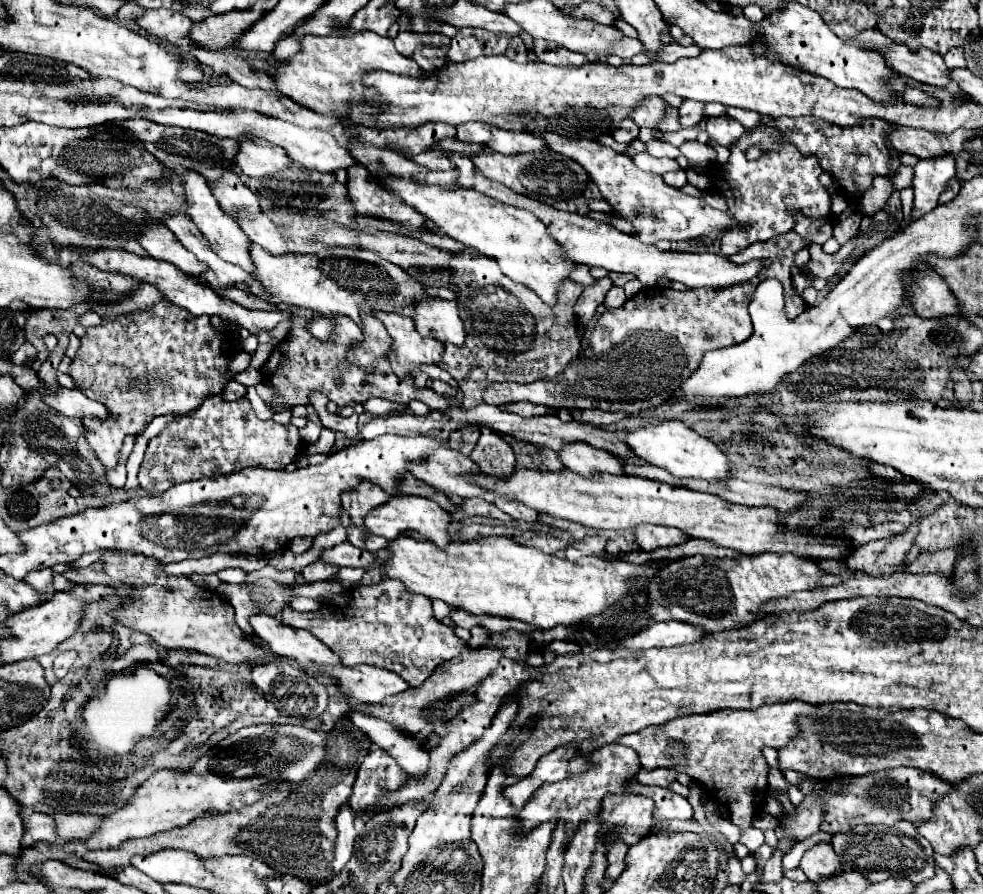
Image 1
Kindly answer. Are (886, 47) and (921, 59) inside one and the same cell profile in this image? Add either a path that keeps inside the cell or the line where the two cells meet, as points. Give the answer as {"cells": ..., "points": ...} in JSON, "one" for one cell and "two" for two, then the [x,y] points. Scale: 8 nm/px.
{"cells":"one","points":[[903,56]]}

